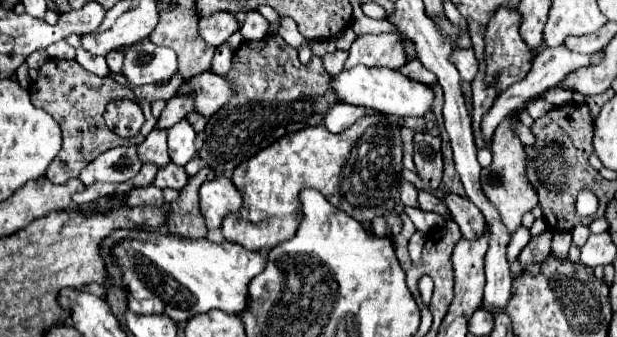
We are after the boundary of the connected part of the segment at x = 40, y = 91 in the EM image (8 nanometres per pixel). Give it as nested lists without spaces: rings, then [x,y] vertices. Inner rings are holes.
[[[49,59],[41,69],[39,69],[39,77],[37,81],[31,85],[29,89],[31,101],[35,107],[47,111],[61,127],[63,133],[63,147],[59,151],[59,155],[55,157],[55,161],[49,165],[47,169],[47,179],[51,183],[65,183],[73,177],[77,177],[81,173],[81,169],[97,159],[101,153],[119,147],[119,145],[141,145],[145,141],[145,137],[153,131],[157,119],[151,115],[151,103],[145,99],[137,99],[133,95],[133,91],[129,91],[127,87],[119,85],[117,81],[113,81],[111,77],[107,77],[107,81],[103,77],[97,77],[89,71],[85,71],[77,61],[57,61],[57,59]],[[115,99],[131,99],[137,101],[139,107],[145,113],[145,123],[139,131],[139,135],[135,135],[133,139],[121,139],[115,133],[111,133],[103,121],[103,113],[105,107],[115,101]]]

